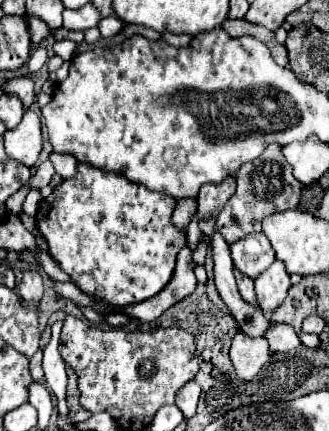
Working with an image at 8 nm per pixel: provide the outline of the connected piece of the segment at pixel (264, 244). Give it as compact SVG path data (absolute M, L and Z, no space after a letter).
M254 233L230 245L234 267L244 275L256 279L274 263L274 249L262 233Z

